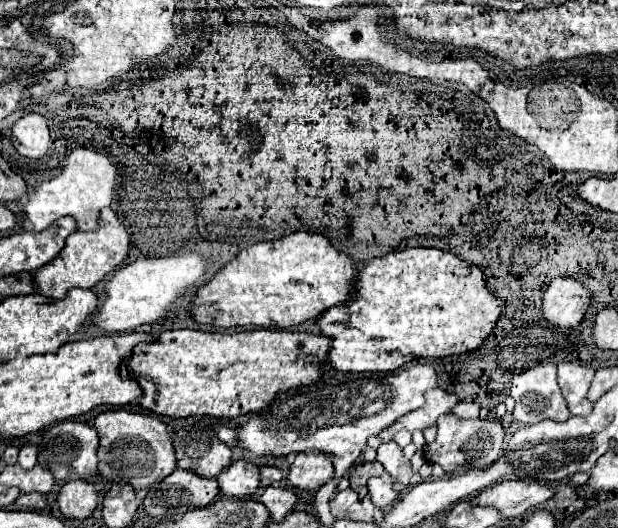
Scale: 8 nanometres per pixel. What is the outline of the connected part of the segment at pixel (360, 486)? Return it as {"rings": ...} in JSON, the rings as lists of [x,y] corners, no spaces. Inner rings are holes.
{"rings":[[[363,462],[351,470],[351,488],[359,494],[359,498],[367,496],[367,480],[371,476],[383,474],[383,464],[381,462]]]}

